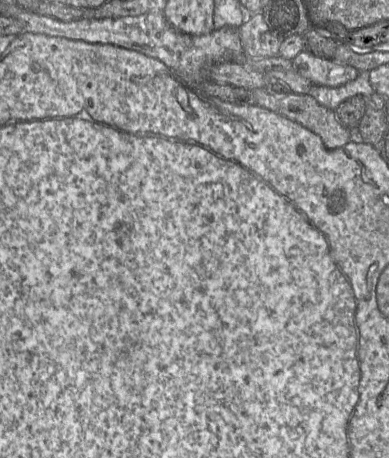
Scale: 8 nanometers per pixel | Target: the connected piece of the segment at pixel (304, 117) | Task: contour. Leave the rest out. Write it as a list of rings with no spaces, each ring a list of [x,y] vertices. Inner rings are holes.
[[[266,88],[249,91],[252,94],[254,104],[284,116],[314,132],[321,138],[327,149],[340,148],[355,138],[355,131],[344,127],[337,119],[334,111],[322,106],[308,94],[272,95],[268,93]]]

